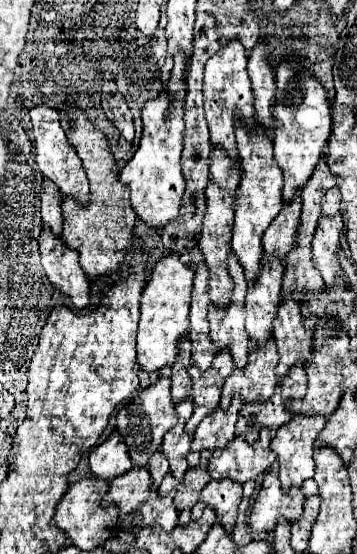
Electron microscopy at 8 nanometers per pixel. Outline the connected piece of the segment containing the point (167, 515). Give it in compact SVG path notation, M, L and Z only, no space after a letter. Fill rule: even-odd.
M132 468L130 472L114 478L110 482L110 490L104 498L104 504L116 504L118 506L118 520L120 520L120 528L122 530L130 530L130 534L140 534L140 530L158 524L162 526L162 530L170 532L176 528L178 524L178 512L172 504L174 492L166 494L166 496L158 496L156 492L150 490L150 474L146 468Z

